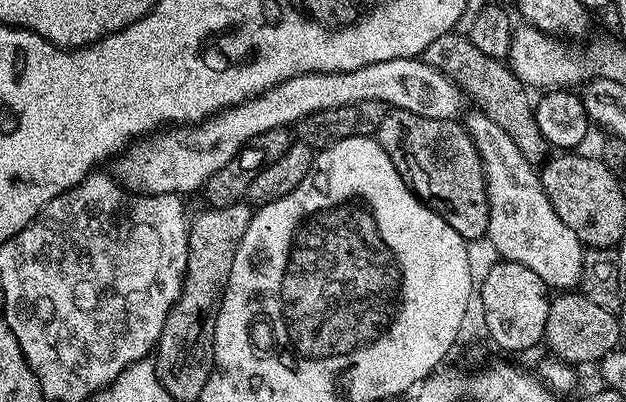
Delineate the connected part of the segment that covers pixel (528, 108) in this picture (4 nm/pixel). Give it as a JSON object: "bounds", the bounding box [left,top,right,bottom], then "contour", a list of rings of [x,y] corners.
{"bounds":[422,30,550,166],"contour":[[[453,30],[442,34],[442,38],[434,38],[434,42],[430,42],[422,59],[442,74],[446,74],[446,78],[452,81],[467,99],[469,96],[476,103],[473,105],[479,111],[485,112],[490,119],[498,122],[498,126],[502,126],[502,130],[506,130],[506,134],[510,134],[510,138],[514,138],[514,146],[518,146],[518,150],[522,150],[522,154],[532,165],[536,166],[547,161],[550,156],[550,146],[546,142],[546,138],[542,138],[542,130],[538,130],[534,100],[533,97],[528,97],[528,92],[524,89],[525,81],[517,76],[511,67],[507,68],[504,60],[495,60],[482,54],[482,50],[478,50],[478,46],[474,46],[474,42],[468,39],[467,35],[460,33],[459,36],[458,33],[459,31]]]}

